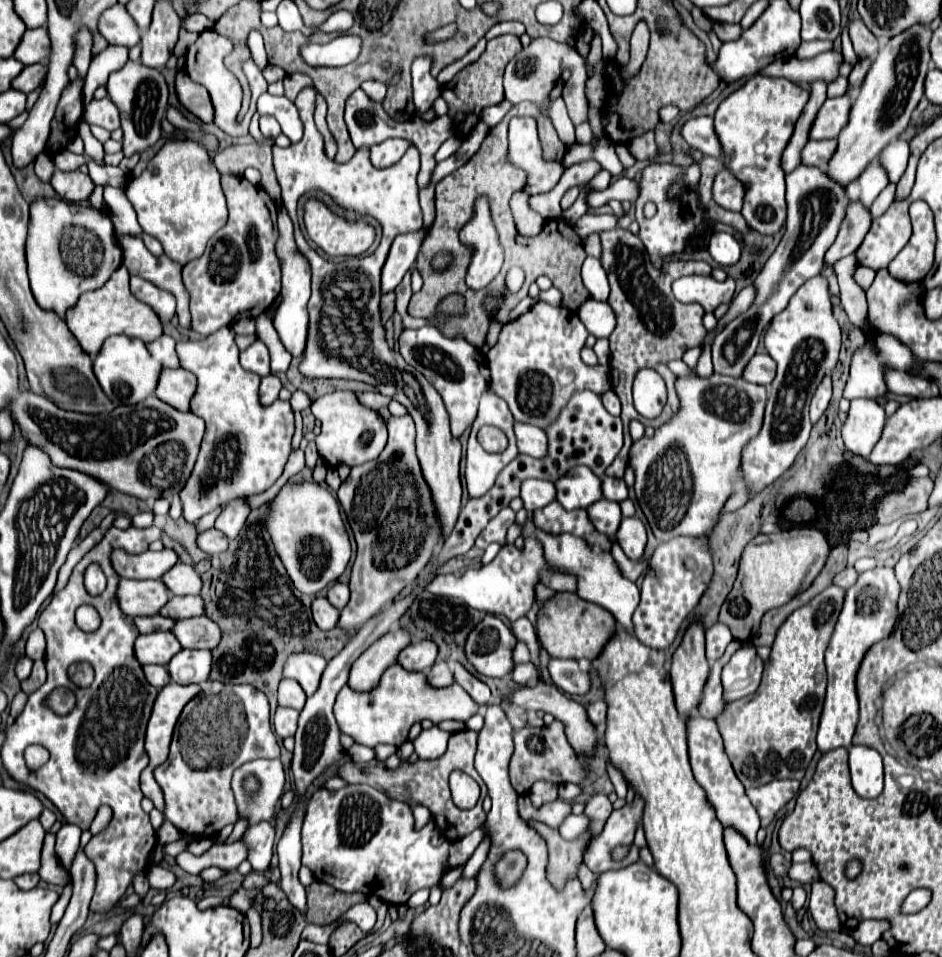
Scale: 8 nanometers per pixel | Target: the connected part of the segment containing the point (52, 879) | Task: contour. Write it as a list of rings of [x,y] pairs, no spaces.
[[[53,833],[45,835],[45,843],[43,843],[43,851],[41,851],[39,877],[43,881],[59,885],[59,887],[63,887],[63,883],[71,883],[71,873],[63,871],[63,867],[59,867],[59,857],[55,855],[55,835]]]

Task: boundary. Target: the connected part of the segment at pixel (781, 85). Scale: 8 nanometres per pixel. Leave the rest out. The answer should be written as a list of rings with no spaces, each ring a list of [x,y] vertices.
[[[755,75],[741,89],[721,101],[715,113],[715,131],[725,151],[725,165],[747,185],[741,215],[757,233],[775,235],[785,225],[786,183],[779,161],[807,99],[809,93],[787,79]]]

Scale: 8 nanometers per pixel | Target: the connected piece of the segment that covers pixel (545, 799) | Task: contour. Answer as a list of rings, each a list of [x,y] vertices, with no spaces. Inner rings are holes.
[[[537,781],[531,787],[529,799],[533,803],[533,807],[541,807],[545,803],[553,803],[559,799],[559,785],[551,783],[551,781]]]

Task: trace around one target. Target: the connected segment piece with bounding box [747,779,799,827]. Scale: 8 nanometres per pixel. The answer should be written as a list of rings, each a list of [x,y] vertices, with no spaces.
[[[775,779],[767,785],[747,789],[747,797],[751,799],[753,807],[761,817],[761,827],[767,827],[775,819],[775,813],[781,807],[785,807],[787,801],[793,799],[797,793],[799,793],[799,781],[791,781],[791,779],[783,779],[783,781]]]

